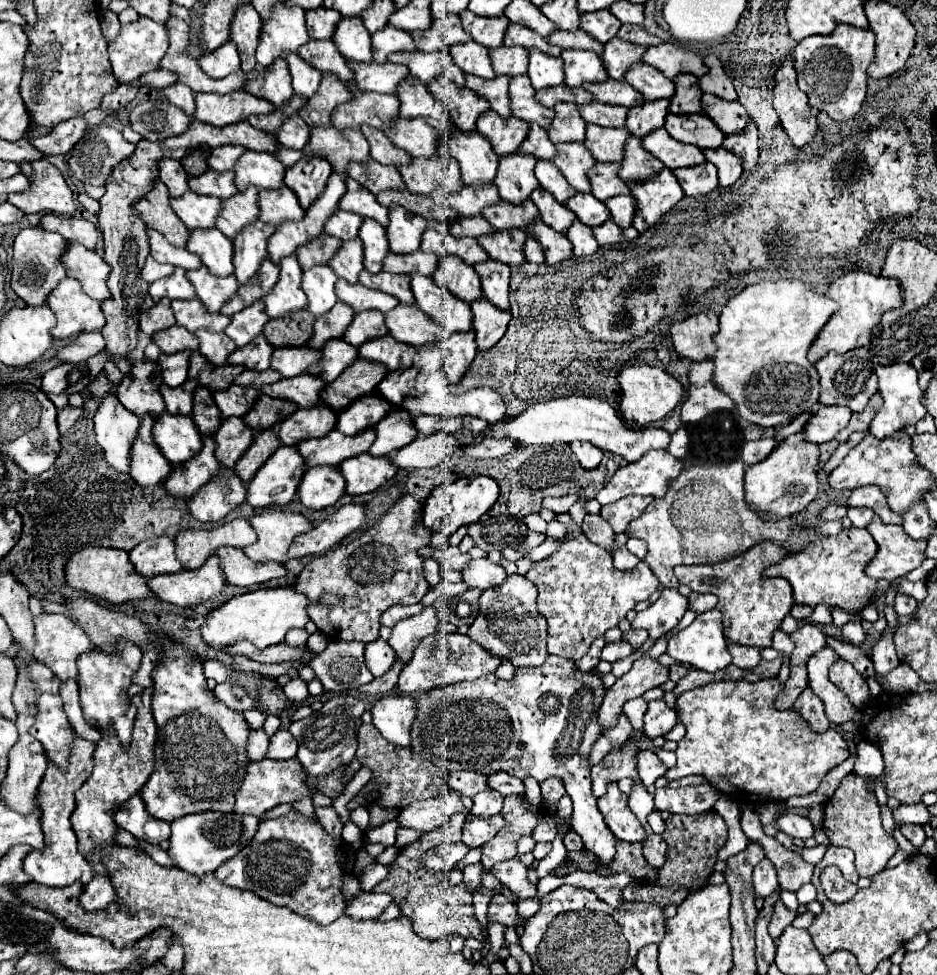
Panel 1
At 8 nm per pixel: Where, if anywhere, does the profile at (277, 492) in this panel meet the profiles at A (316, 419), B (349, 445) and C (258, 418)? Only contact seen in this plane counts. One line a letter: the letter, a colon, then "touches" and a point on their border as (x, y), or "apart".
A: touches (288, 446)
B: touches (301, 457)
C: apart

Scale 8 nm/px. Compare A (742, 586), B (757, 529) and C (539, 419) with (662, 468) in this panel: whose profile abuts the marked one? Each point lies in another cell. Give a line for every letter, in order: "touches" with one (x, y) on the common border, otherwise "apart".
A: apart
B: touches (670, 483)
C: touches (645, 453)

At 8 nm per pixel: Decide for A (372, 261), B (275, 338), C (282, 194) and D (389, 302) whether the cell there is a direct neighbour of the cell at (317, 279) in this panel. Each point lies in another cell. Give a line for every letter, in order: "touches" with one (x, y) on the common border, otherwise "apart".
A: apart
B: touches (310, 312)
C: apart
D: touches (335, 290)

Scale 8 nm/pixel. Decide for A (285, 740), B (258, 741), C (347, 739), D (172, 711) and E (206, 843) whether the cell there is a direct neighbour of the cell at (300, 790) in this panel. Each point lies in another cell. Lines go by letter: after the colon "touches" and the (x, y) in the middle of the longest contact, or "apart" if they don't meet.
A: touches (280, 760)
B: touches (258, 760)
C: touches (301, 767)
D: touches (241, 785)
E: touches (246, 813)

